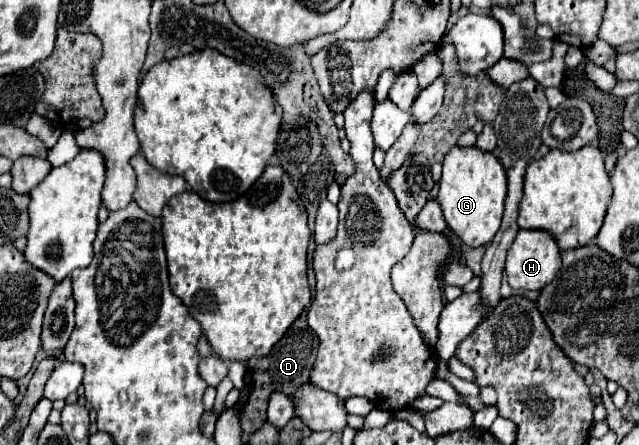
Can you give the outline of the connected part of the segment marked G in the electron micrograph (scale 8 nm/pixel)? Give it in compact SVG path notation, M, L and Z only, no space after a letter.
M453 146L447 152L439 186L439 202L445 222L467 246L487 246L493 240L501 224L505 194L507 176L503 176L503 168L491 152L483 152L477 146Z

